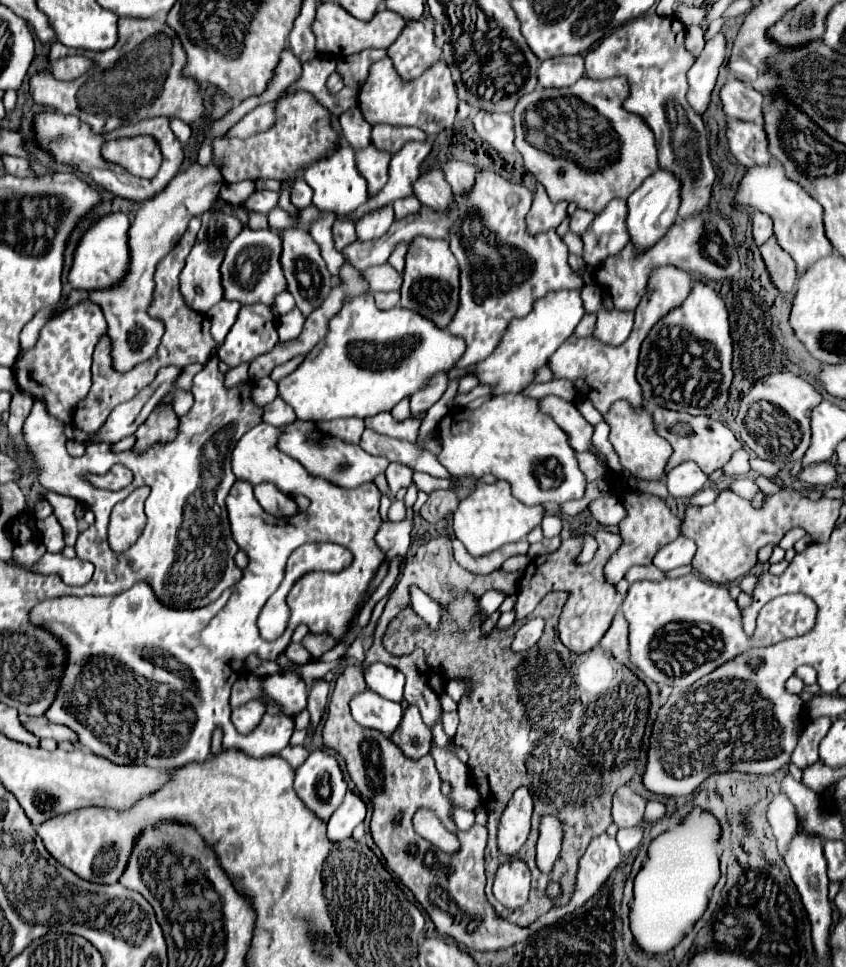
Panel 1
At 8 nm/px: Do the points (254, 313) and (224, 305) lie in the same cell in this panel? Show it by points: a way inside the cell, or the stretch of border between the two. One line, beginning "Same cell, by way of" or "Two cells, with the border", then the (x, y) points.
Two cells, with the border (219, 346), (225, 341), (229, 330), (232, 330), (242, 305)

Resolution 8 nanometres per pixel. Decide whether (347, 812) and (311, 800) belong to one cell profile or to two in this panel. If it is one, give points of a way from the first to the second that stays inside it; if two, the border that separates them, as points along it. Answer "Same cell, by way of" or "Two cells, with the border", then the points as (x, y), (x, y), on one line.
Two cells, with the border (326, 823), (329, 823), (329, 820), (331, 819), (333, 812), (335, 812), (335, 810), (341, 805), (341, 802), (343, 802), (345, 794), (348, 791)

